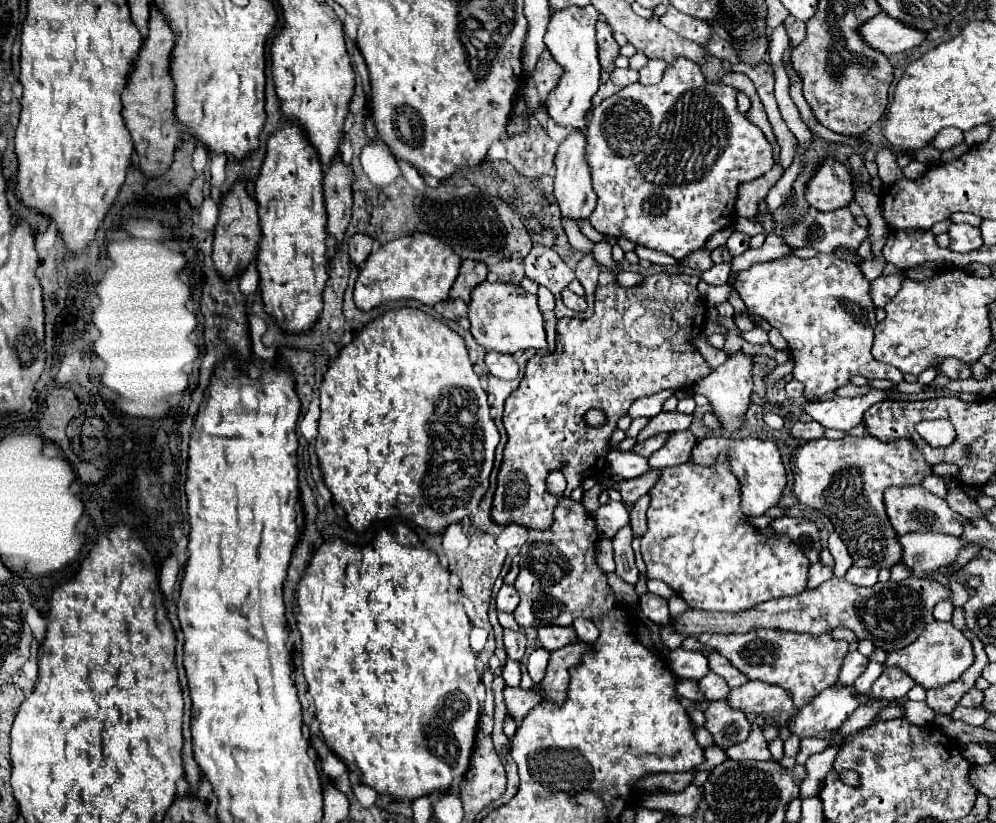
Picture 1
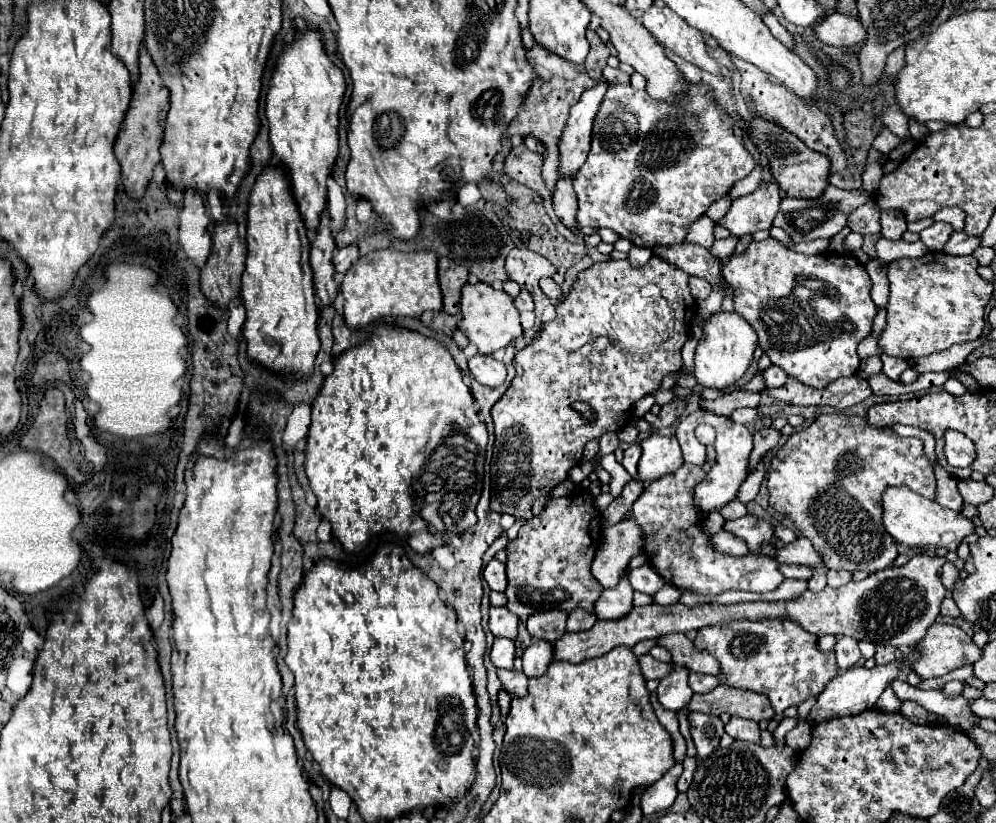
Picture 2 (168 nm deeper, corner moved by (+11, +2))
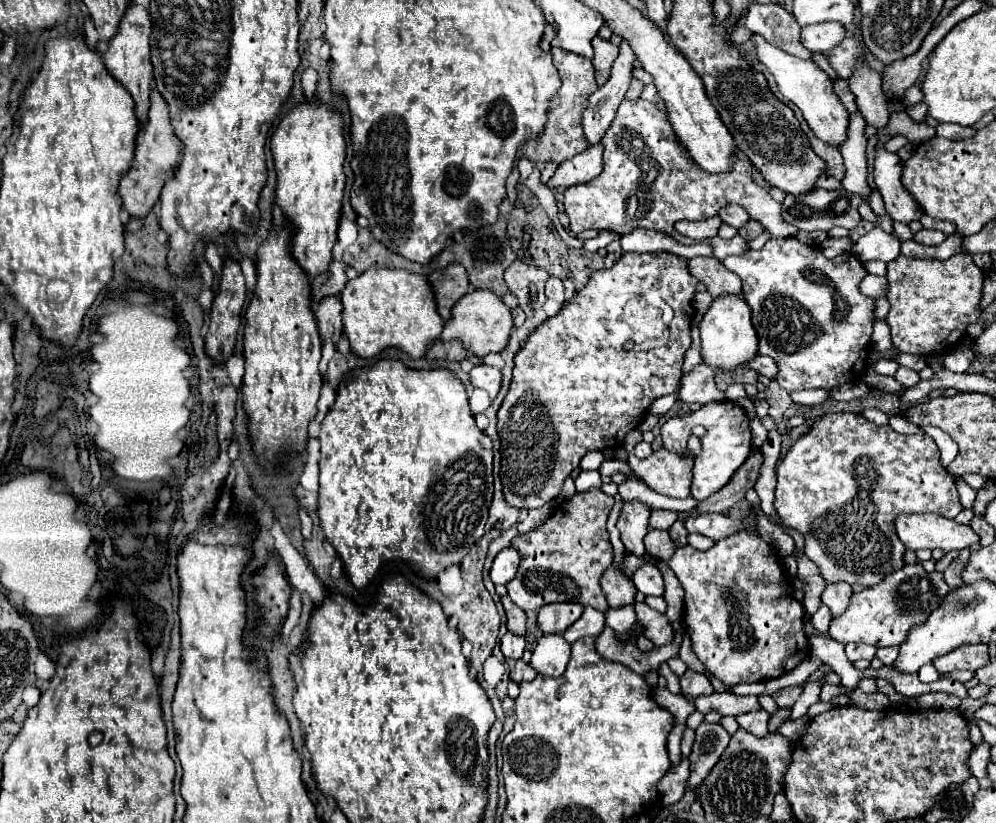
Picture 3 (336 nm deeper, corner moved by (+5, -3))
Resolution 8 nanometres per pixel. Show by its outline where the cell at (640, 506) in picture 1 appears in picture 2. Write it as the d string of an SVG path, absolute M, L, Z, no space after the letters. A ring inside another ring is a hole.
M629 513L621 523L603 531L599 549L595 553L591 573L605 587L617 587L629 561L643 551L643 531Z

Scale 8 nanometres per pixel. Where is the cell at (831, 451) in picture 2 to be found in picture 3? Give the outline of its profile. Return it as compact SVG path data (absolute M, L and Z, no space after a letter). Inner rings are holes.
M835 412L835 414L825 414L821 416L821 420L809 430L809 434L801 436L787 452L787 456L781 460L779 468L777 468L777 490L775 490L775 510L781 518L781 522L797 532L801 532L805 536L805 556L815 562L821 570L821 576L827 582L849 582L849 584L861 584L861 586L875 586L877 582L881 582L881 578L897 568L903 566L903 554L905 554L905 546L899 542L897 534L895 534L895 526L893 520L899 514L905 512L937 512L945 518L955 518L963 506L959 502L957 496L957 488L951 480L951 476L941 468L939 464L939 448L935 444L935 440L931 436L903 436L897 434L891 426L875 426L873 422L869 422L863 414L853 414L853 412Z

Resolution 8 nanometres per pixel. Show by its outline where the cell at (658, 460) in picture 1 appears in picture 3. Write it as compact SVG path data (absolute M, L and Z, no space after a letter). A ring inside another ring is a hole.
M632 430L626 437L623 447L628 452L628 463L635 474L639 474L645 484L669 498L687 498L693 480L693 458L689 454L681 456L661 448L645 460L637 460L635 446L642 441L642 433Z

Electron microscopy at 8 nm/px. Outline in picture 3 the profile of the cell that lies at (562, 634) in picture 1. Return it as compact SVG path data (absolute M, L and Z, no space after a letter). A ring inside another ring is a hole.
M553 604L539 610L537 628L543 634L563 634L579 616L583 614L581 606L569 604Z

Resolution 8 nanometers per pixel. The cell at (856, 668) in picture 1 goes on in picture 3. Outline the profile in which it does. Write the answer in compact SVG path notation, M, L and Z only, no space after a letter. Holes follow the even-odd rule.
M845 644L845 654L851 662L857 662L857 660L871 660L875 658L875 648L873 646L865 646L865 644Z

